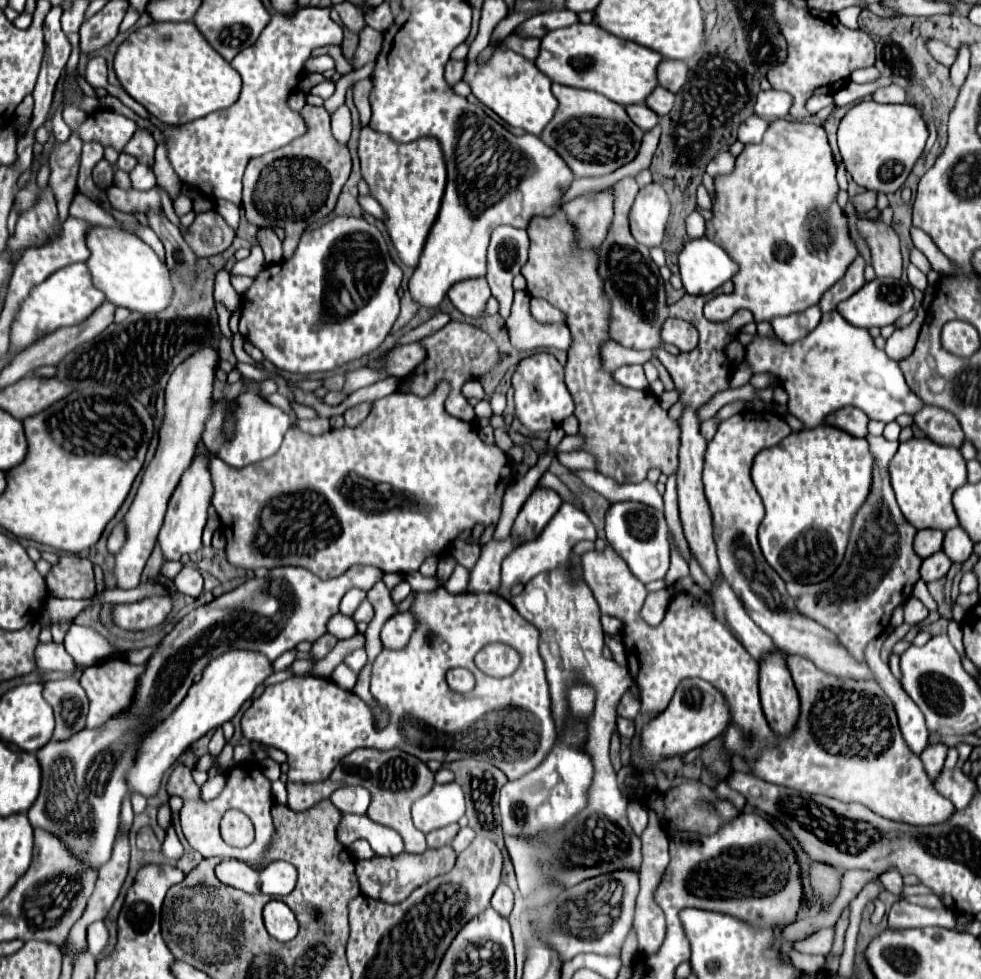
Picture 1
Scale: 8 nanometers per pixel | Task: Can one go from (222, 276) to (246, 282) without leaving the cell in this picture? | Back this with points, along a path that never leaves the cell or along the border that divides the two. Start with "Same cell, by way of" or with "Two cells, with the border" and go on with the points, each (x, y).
Two cells, with the border (231, 275), (230, 281), (233, 285), (233, 288), (235, 288), (239, 296), (243, 297)

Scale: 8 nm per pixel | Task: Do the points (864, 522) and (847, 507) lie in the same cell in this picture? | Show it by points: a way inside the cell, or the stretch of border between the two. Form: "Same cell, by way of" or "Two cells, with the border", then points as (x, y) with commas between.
Two cells, with the border (836, 569), (844, 559), (853, 519), (856, 517), (858, 510), (864, 505), (870, 493), (873, 478), (873, 459)

